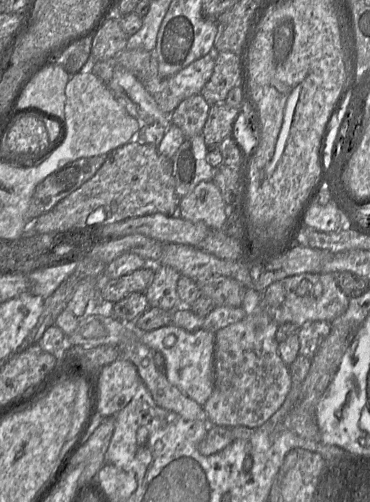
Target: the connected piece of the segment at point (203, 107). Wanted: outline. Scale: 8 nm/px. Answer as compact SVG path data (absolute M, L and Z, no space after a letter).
M201 95L183 100L170 114L170 122L179 127L186 138L202 134L211 105Z

